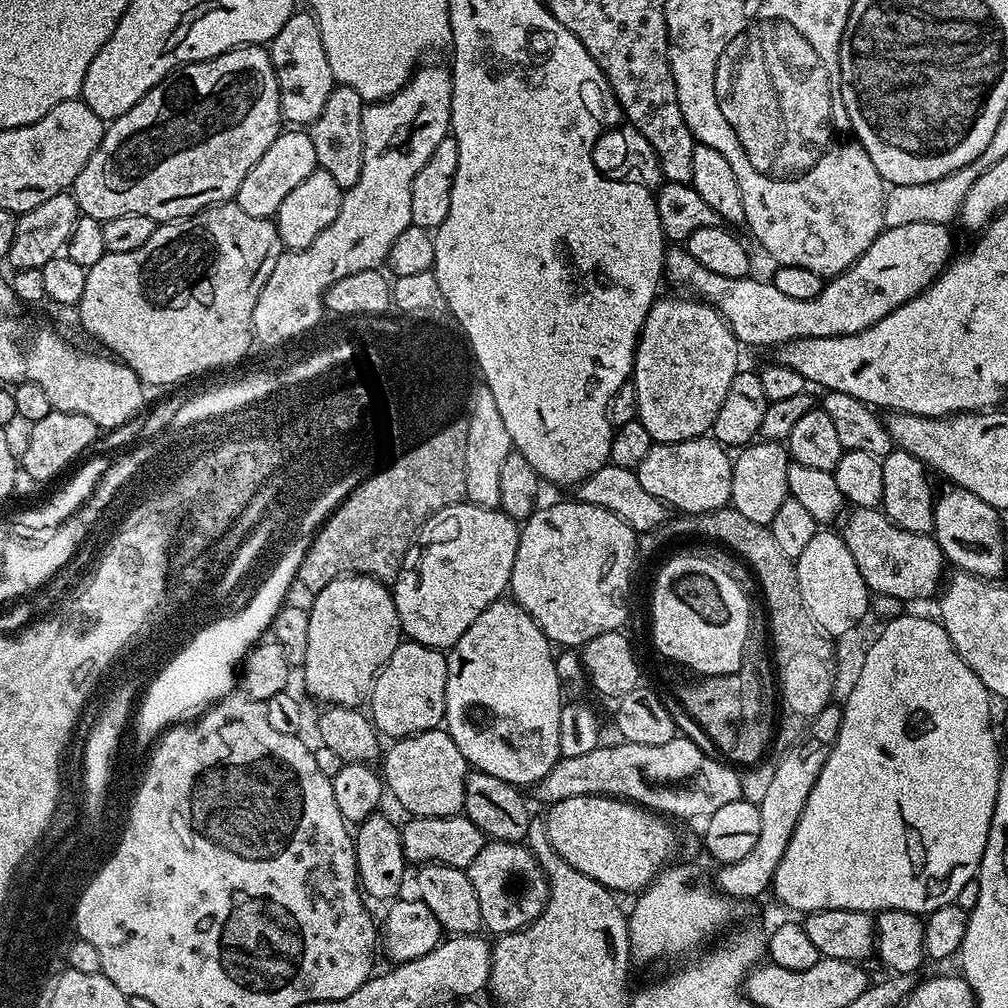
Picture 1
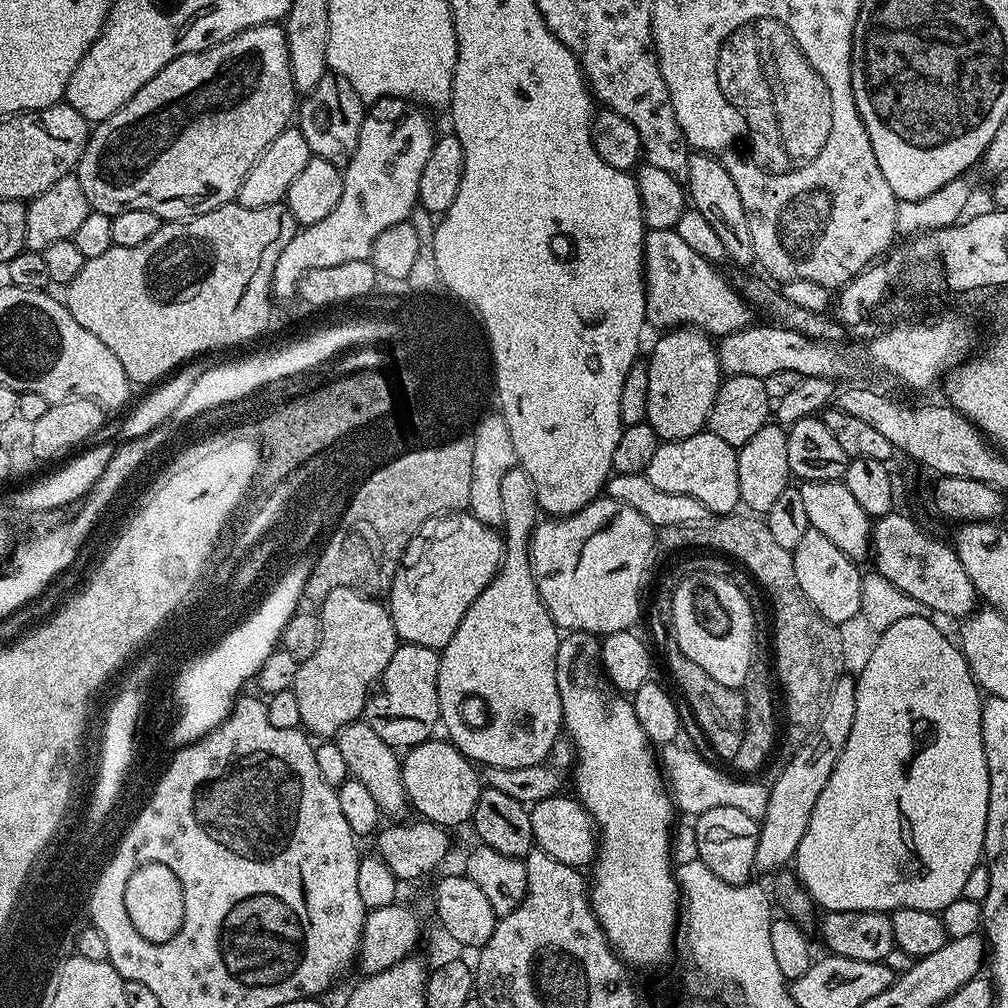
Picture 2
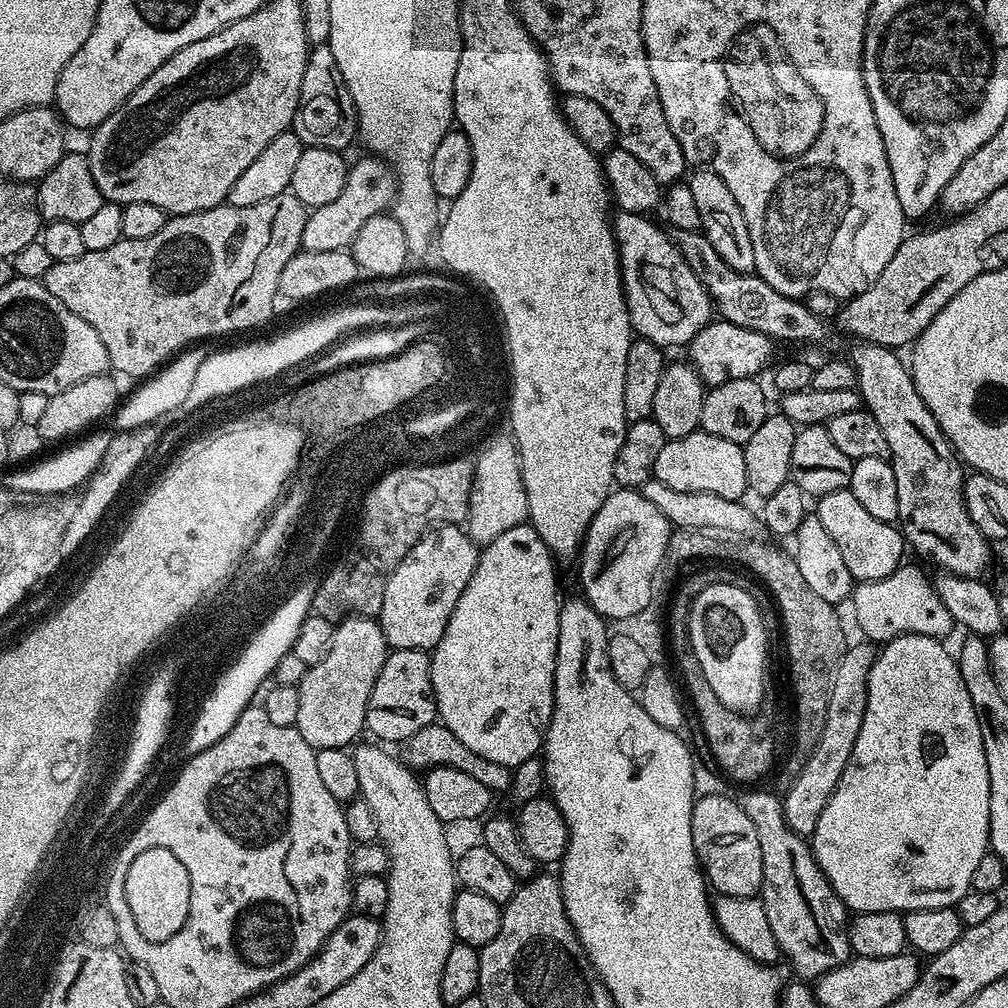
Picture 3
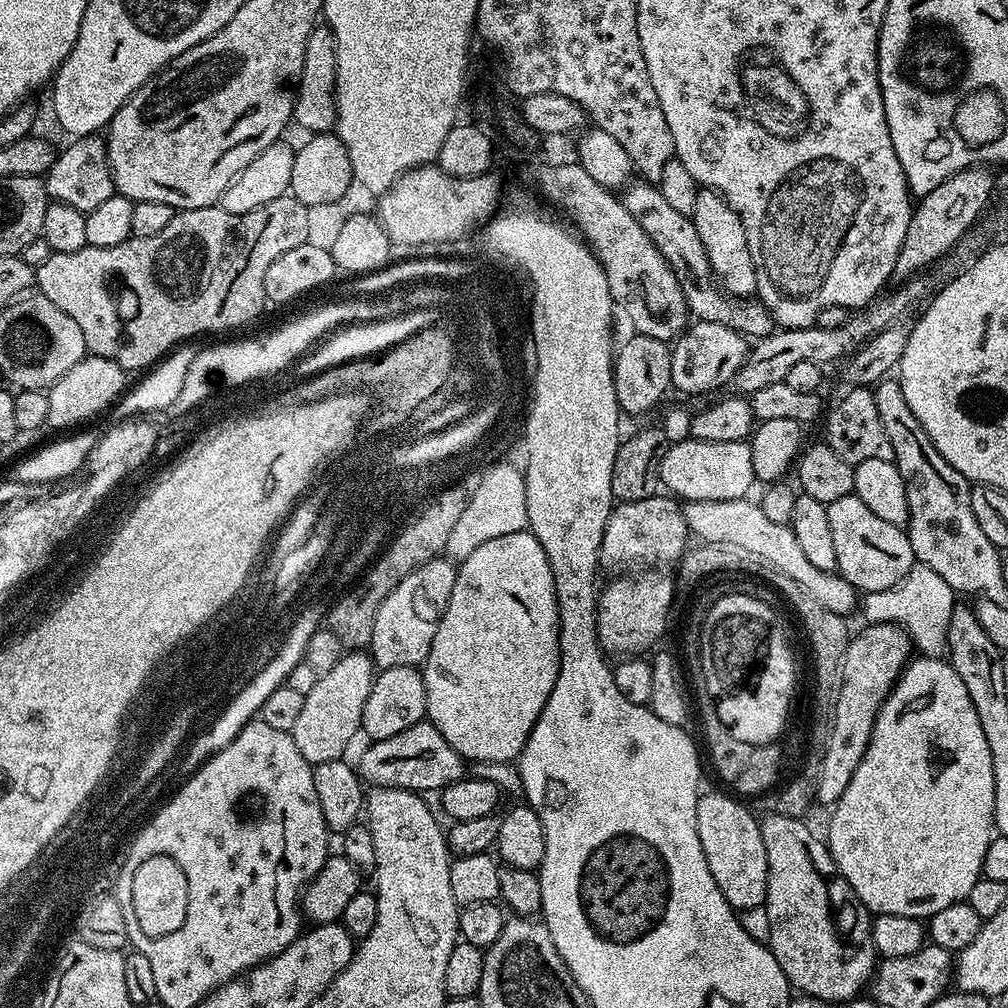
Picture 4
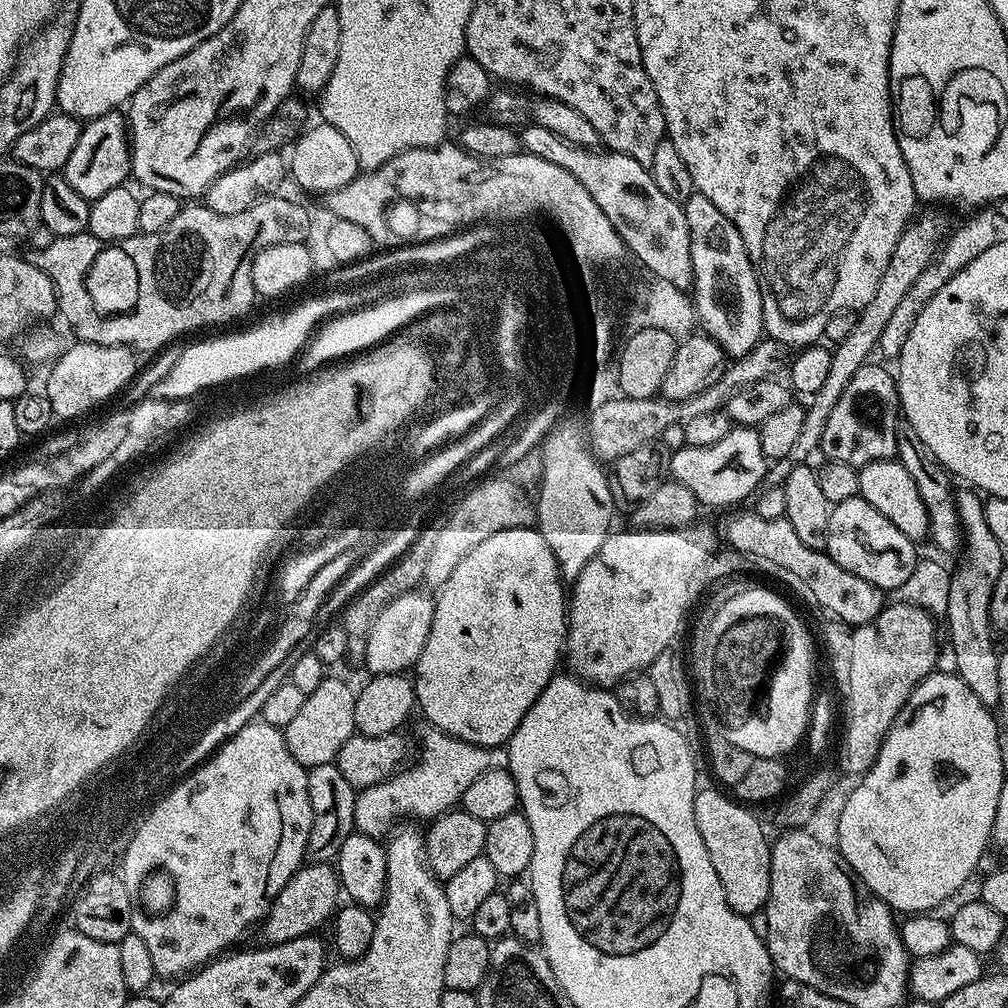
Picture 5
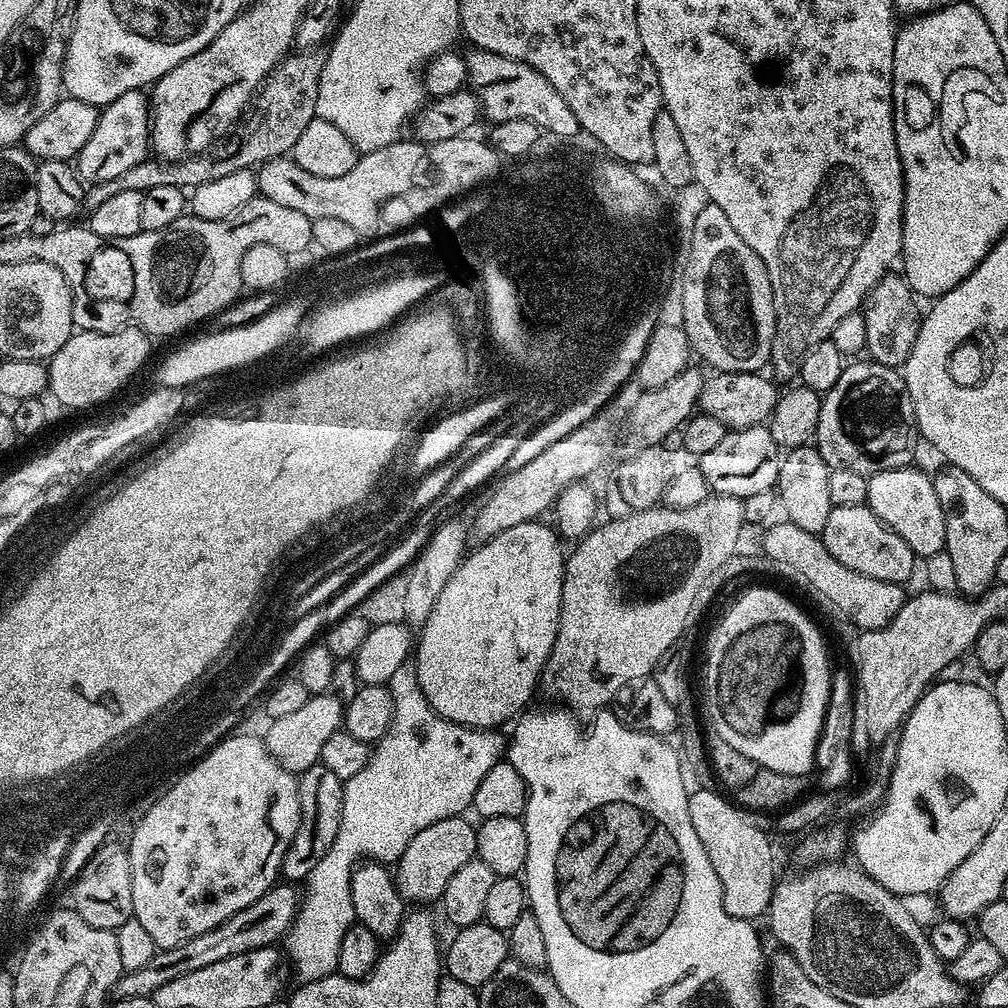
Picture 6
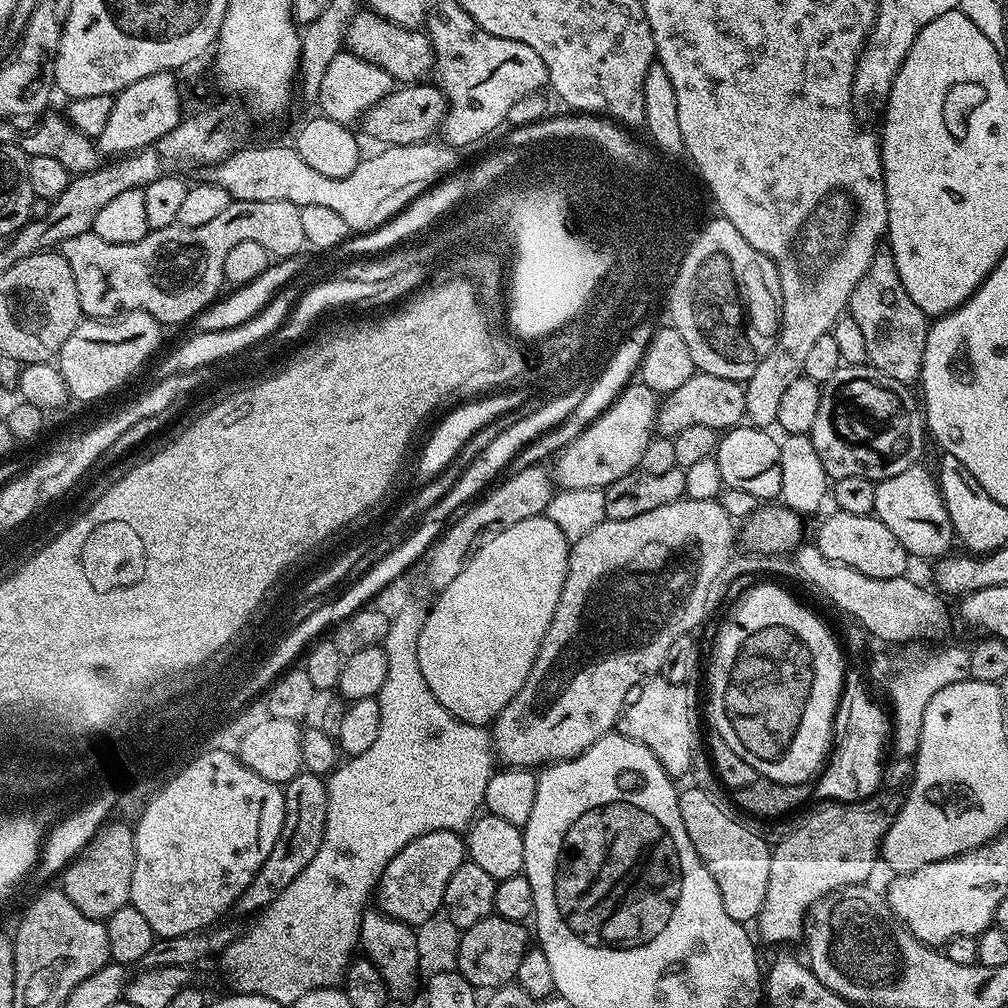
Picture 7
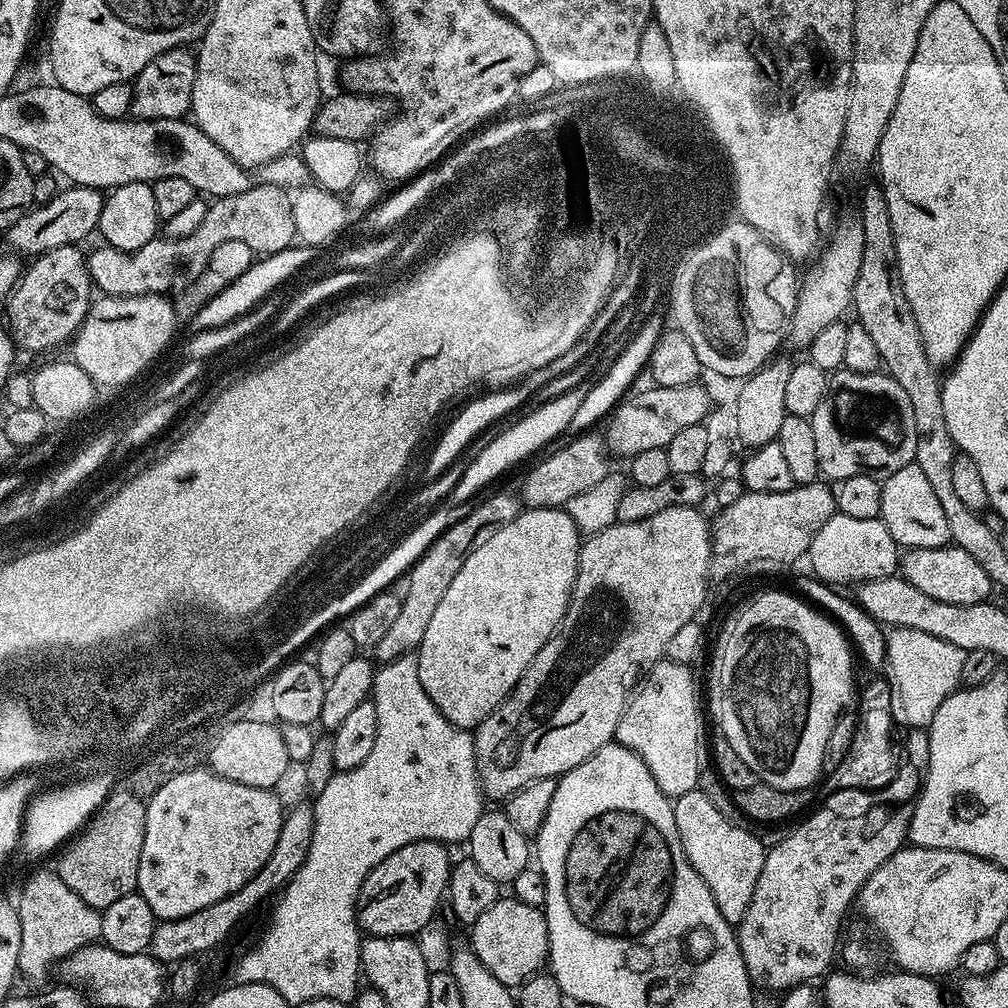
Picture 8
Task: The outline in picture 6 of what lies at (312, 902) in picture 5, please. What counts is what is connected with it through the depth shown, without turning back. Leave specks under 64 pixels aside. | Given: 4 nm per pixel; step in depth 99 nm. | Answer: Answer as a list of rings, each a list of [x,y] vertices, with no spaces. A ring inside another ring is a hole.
[[[280,882],[270,889],[258,902],[250,902],[246,910],[238,910],[226,922],[214,926],[214,930],[206,930],[206,934],[198,934],[198,938],[190,938],[173,948],[161,948],[154,958],[142,970],[130,970],[121,976],[114,989],[121,1000],[126,998],[152,997],[158,986],[164,986],[173,978],[182,974],[191,974],[194,970],[202,970],[202,966],[211,966],[213,962],[222,962],[222,958],[234,958],[234,954],[246,954],[259,948],[271,948],[287,937],[298,907],[298,892],[291,883]]]

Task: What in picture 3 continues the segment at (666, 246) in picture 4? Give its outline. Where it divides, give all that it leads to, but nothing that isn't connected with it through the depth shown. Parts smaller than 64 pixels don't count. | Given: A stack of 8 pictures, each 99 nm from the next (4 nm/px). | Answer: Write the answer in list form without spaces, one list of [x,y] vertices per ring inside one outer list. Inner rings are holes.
[[[699,232],[681,233],[678,238],[680,253],[686,258],[687,264],[698,275],[706,286],[715,309],[721,319],[733,322],[746,330],[754,330],[758,334],[766,334],[773,342],[794,340],[798,344],[806,340],[824,340],[828,336],[829,325],[808,308],[803,299],[793,298],[786,294],[778,294],[770,282],[766,282],[755,272],[736,272],[711,246],[704,234]]]

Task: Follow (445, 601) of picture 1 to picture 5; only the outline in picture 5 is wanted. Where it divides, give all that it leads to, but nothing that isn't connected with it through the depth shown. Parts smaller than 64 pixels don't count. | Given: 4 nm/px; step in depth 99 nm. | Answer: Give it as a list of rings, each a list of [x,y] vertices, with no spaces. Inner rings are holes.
[[[413,590],[394,598],[378,614],[378,619],[370,629],[366,638],[366,656],[363,667],[369,669],[372,676],[386,674],[404,674],[415,665],[426,646],[426,638],[430,638],[430,626],[434,622],[436,601],[424,590]]]

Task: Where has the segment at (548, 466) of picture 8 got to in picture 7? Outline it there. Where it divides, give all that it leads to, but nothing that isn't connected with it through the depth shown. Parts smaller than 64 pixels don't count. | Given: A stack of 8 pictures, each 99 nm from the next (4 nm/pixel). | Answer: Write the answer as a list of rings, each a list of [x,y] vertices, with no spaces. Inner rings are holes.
[[[642,382],[629,383],[612,405],[605,408],[589,428],[582,430],[582,434],[578,434],[578,438],[574,438],[574,442],[567,444],[555,457],[555,483],[561,489],[605,489],[618,482],[618,478],[637,471],[642,453],[646,446],[650,446],[657,431],[656,413],[660,410],[660,402],[661,397]]]

